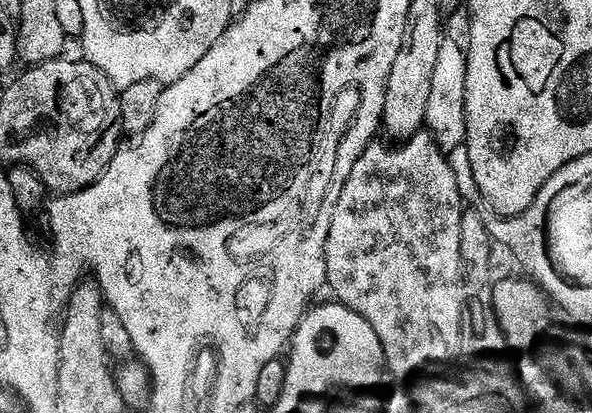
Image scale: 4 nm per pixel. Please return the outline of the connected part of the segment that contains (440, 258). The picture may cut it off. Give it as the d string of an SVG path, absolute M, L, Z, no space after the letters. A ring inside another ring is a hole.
M422 131L408 138L404 143L384 145L381 139L374 140L359 155L359 163L351 167L351 179L343 187L343 195L339 195L339 203L335 207L335 215L331 219L331 231L327 235L325 244L325 262L327 275L325 276L328 288L340 304L355 310L371 327L375 327L375 335L379 335L379 343L385 348L385 363L390 374L397 377L409 377L428 365L441 365L444 361L453 361L462 355L463 333L466 327L467 316L467 274L463 263L463 247L459 247L459 227L461 226L461 185L457 182L457 173L449 166L450 158L437 146L437 138L428 131Z

